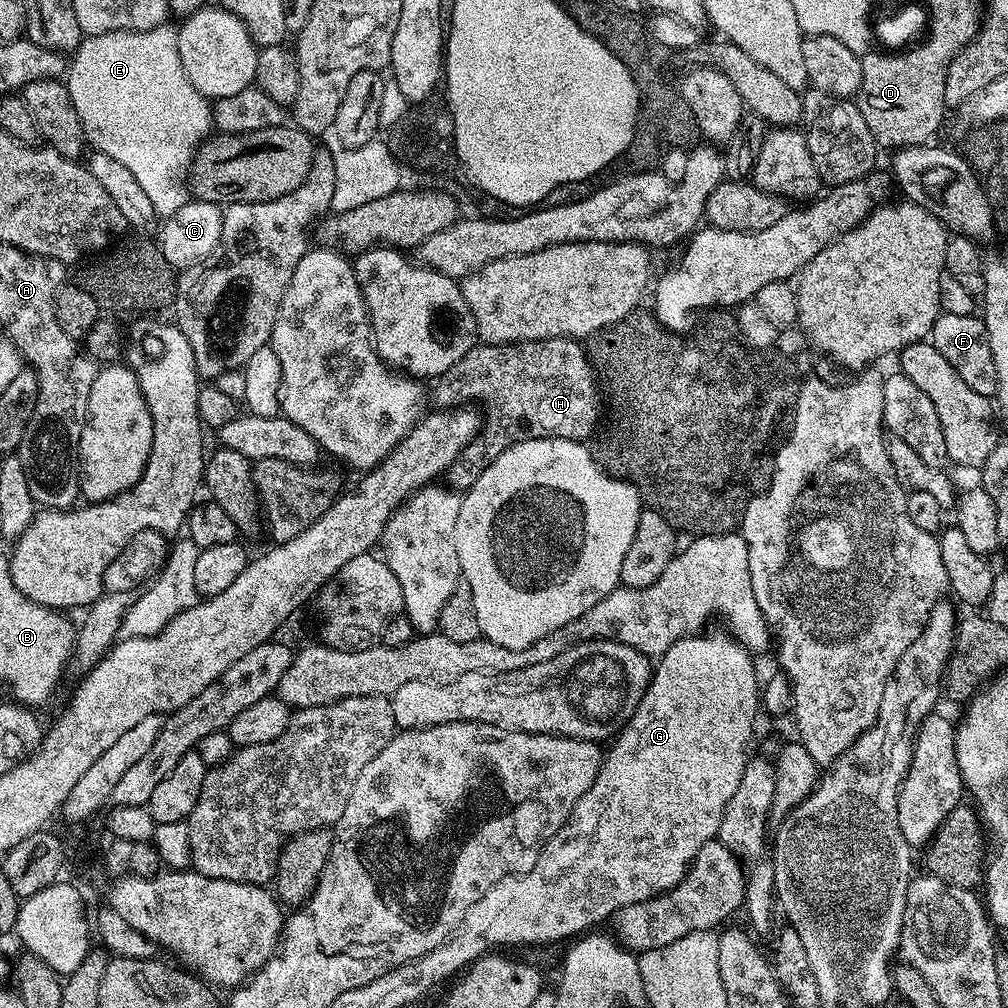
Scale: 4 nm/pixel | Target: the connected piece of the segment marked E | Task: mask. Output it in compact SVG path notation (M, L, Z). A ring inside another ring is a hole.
M168 27L151 28L145 32L107 32L97 36L84 36L66 68L66 83L70 90L70 98L74 102L74 110L78 110L78 118L84 127L87 143L95 151L110 154L110 158L114 158L114 162L122 162L122 166L126 166L126 170L130 170L130 174L134 174L135 181L146 194L146 198L150 198L150 206L154 206L156 215L160 218L167 218L170 214L174 214L174 210L178 210L182 205L188 203L190 188L186 181L190 176L192 159L196 156L196 149L208 139L214 128L213 105L208 97L202 95L198 90L194 90L190 78L186 78L186 70L182 70L177 29Z

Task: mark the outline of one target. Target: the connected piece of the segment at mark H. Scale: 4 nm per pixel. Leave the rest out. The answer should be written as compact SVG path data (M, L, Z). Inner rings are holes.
M571 336L519 340L517 344L477 343L442 373L435 384L437 409L458 408L469 402L488 407L488 413L485 411L482 416L480 432L448 468L446 484L453 490L472 488L482 478L482 470L518 442L549 438L587 441L587 436L597 431L602 416L598 381L588 362L585 345Z

